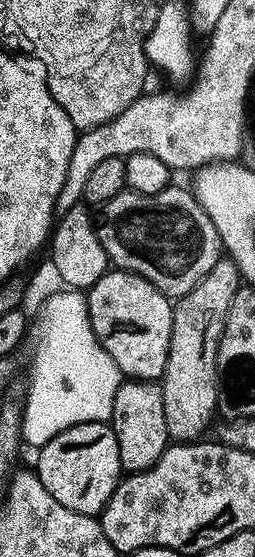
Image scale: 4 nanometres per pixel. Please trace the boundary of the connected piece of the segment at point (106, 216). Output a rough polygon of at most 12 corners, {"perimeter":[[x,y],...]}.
{"perimeter":[[187,187],[122,191],[94,220],[121,272],[169,298],[222,259]]}

